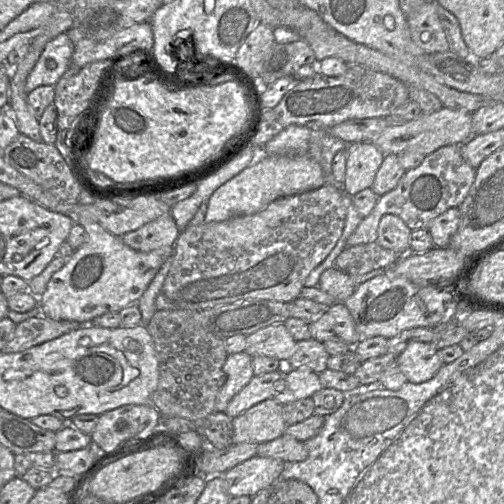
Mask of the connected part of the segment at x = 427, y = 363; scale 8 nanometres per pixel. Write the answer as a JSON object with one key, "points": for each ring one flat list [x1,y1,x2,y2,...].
{"points":[[411,342,397,357,397,365,407,381,422,383,433,378,443,362,432,343]]}

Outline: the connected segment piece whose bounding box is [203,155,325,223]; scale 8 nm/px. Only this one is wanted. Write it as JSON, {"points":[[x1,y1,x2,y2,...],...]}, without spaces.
{"points":[[263,156,250,167,221,185,208,199,203,223,222,222,234,217,260,212,271,202,285,196,301,194,325,184,319,163,305,156]]}

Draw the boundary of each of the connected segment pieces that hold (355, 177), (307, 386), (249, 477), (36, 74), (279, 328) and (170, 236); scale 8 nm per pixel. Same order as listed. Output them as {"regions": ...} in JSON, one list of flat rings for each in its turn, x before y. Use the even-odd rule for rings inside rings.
{"regions":[[[371,142,348,144,342,191,354,196,366,188,371,188,384,156,385,154]],[[310,368,288,369,284,381,286,383,286,388,282,392,276,392,274,385,273,399,280,402,282,405,297,401,299,399,312,397,315,392,319,391,323,387,319,378,319,374]],[[255,455,234,466,222,476,232,497,255,496,269,490,284,469,283,460]],[[66,32,48,41,27,77,26,92,29,93,43,85,55,86,70,67,73,51,74,46]],[[283,323,262,328,246,337,245,352,251,356,268,356,287,362,296,350,293,336]],[[164,214,139,229,121,236,122,242,139,252,151,252,164,246,174,246,180,235,171,214]]]}

